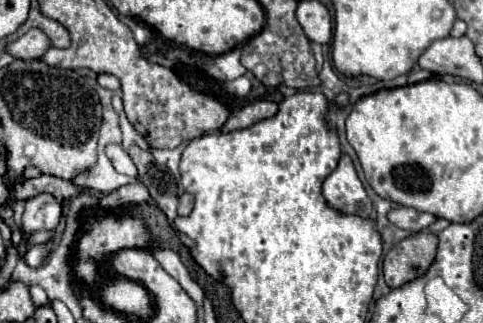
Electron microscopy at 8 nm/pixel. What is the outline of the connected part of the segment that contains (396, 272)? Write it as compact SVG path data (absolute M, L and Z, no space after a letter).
M421 231L405 237L385 255L383 273L389 287L401 287L409 281L423 277L435 261L437 235Z

